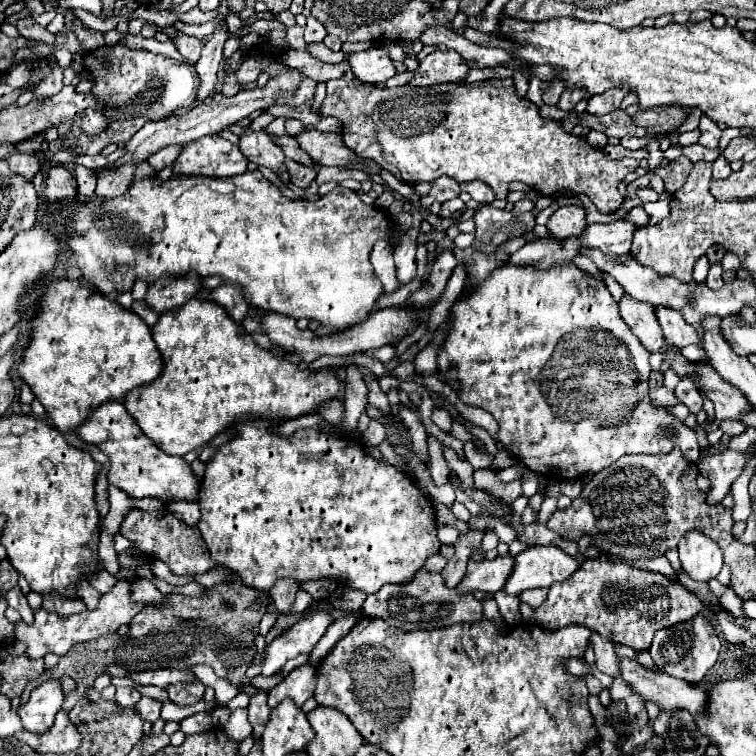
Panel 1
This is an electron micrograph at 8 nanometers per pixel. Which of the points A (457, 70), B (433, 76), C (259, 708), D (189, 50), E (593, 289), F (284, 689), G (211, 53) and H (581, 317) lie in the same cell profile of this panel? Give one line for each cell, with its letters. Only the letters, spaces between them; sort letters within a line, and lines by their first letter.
A B
C
D
E H
F
G

